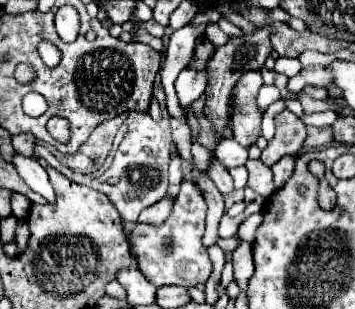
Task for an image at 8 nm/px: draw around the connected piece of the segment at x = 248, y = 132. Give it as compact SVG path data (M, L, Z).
M248 70L232 88L232 96L236 98L236 106L232 106L232 134L234 140L242 146L250 146L260 136L260 122L262 112L256 104L256 96L262 88L262 74L260 70Z

